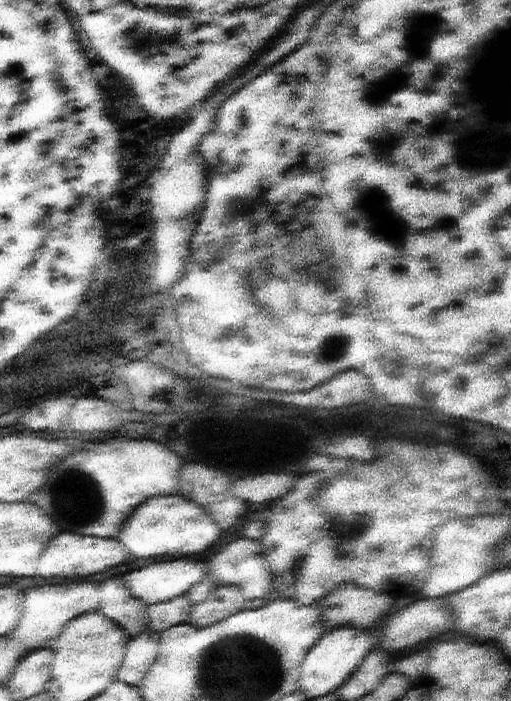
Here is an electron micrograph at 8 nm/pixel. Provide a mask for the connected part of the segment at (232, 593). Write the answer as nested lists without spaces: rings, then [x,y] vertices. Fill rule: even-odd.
[[[219,586],[214,589],[214,592],[208,594],[202,604],[196,604],[190,608],[188,623],[206,628],[242,611],[245,603],[240,588]]]

